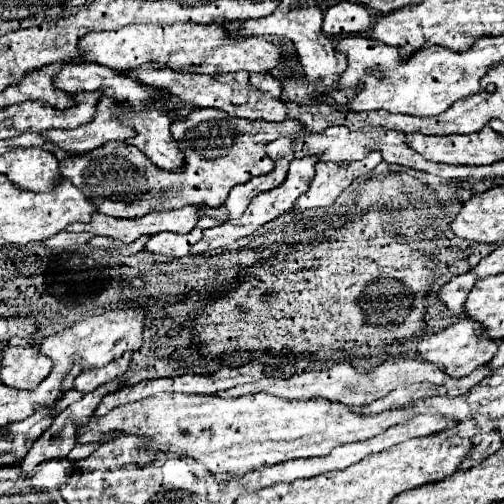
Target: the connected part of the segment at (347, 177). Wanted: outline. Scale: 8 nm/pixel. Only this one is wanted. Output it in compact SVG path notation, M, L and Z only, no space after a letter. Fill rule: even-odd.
M370 151L364 159L360 161L340 161L340 163L316 163L316 175L304 195L296 201L300 205L300 211L312 209L312 207L326 207L332 205L334 199L344 191L356 177L372 171L378 163L382 161L380 151Z

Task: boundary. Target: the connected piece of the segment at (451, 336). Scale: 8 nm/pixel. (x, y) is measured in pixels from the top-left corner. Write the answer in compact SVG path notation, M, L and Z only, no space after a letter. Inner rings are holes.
M462 317L458 319L454 325L426 337L416 351L422 355L424 361L430 361L434 365L438 365L440 369L444 369L448 375L452 377L466 377L470 375L476 367L482 367L486 363L492 361L492 357L498 351L498 343L496 339L488 339L488 335L484 335L484 331L480 331L480 323L472 323L472 319Z

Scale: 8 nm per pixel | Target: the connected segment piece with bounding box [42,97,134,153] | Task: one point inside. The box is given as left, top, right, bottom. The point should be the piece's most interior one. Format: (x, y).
(102, 129)

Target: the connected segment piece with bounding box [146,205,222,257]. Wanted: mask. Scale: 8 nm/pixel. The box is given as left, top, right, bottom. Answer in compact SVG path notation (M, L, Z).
M200 205L200 219L198 225L188 233L188 235L176 235L176 233L160 233L160 235L152 235L152 239L146 243L146 249L152 253L160 253L166 257L182 257L188 255L192 245L200 241L200 231L206 227L214 227L220 225L222 221L212 219L208 215L204 215L208 207Z

